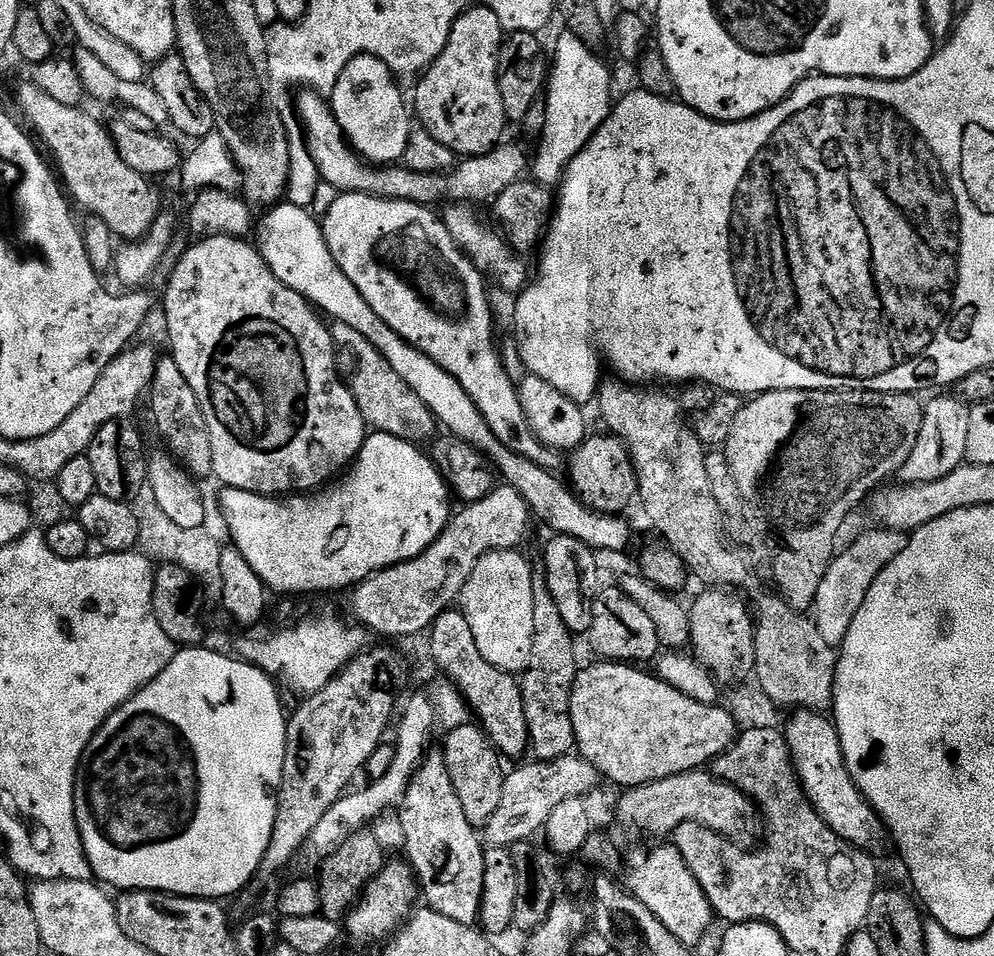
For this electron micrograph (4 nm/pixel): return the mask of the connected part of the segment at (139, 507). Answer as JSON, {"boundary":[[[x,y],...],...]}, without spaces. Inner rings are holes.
{"boundary":[[[203,476],[198,481],[203,500],[202,526],[177,526],[162,511],[151,484],[144,481],[135,489],[130,503],[138,523],[139,542],[137,549],[149,559],[182,566],[197,578],[203,597],[217,603],[222,596],[222,554],[229,541],[225,515],[222,514],[220,492],[223,484],[217,476]]]}

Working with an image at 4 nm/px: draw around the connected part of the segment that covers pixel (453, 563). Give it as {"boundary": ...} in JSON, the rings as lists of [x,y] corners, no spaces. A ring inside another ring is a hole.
{"boundary":[[[497,486],[486,498],[464,504],[461,509],[449,519],[442,534],[425,552],[413,560],[375,572],[369,580],[351,589],[352,608],[363,627],[382,636],[427,633],[433,622],[459,601],[461,590],[482,557],[520,546],[528,527],[534,524],[528,503],[511,486]]]}

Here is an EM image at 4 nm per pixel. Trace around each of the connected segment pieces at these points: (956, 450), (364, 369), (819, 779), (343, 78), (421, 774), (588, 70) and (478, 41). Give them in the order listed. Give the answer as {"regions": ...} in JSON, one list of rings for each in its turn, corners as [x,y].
{"regions":[[[[959,395],[936,396],[929,404],[923,405],[924,421],[918,442],[914,442],[914,450],[910,450],[910,458],[900,467],[899,479],[904,484],[925,484],[926,482],[938,482],[940,478],[946,478],[954,474],[961,464],[965,463],[966,437],[970,431],[970,407],[960,399]]],[[[333,323],[331,325],[332,340],[336,344],[336,366],[341,373],[352,372],[352,377],[347,377],[346,383],[352,389],[352,397],[358,402],[358,408],[364,418],[365,425],[377,432],[385,432],[403,440],[413,442],[431,441],[438,432],[436,415],[394,374],[390,362],[380,356],[380,351],[358,330],[350,330],[350,326]]],[[[807,710],[791,713],[792,721],[783,729],[788,740],[792,764],[800,777],[800,784],[814,810],[847,844],[861,848],[873,858],[881,858],[890,852],[890,837],[884,820],[868,805],[868,800],[850,778],[842,754],[842,742],[835,723],[827,715]]],[[[356,56],[344,67],[330,93],[332,113],[342,126],[344,139],[373,166],[392,166],[403,161],[414,127],[409,105],[404,105],[404,96],[396,83],[397,77],[386,62],[376,56]]],[[[432,750],[425,755],[419,770],[412,775],[410,786],[404,799],[398,805],[398,814],[402,818],[402,830],[406,830],[406,842],[403,851],[418,879],[418,888],[426,899],[427,907],[433,908],[446,918],[454,918],[454,922],[475,925],[480,919],[482,906],[482,874],[484,873],[484,849],[482,836],[466,818],[466,810],[462,810],[462,802],[458,802],[458,790],[454,790],[454,782],[450,780],[448,766],[443,751]]],[[[567,30],[561,32],[546,81],[546,126],[542,133],[545,140],[540,144],[540,153],[534,156],[534,164],[540,167],[541,174],[548,176],[552,172],[556,182],[563,181],[568,164],[586,147],[614,107],[612,76],[607,66],[582,38]]],[[[467,8],[454,22],[448,45],[440,57],[429,64],[419,77],[416,108],[414,104],[415,119],[419,127],[456,153],[457,157],[481,156],[505,139],[504,124],[509,123],[509,118],[504,112],[498,86],[500,46],[505,39],[504,27],[492,8]]]]}

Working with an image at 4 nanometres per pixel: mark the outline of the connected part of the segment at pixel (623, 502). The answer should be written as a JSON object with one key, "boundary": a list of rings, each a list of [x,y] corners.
{"boundary":[[[611,434],[603,435],[589,435],[578,447],[572,449],[567,479],[576,497],[587,508],[593,508],[595,512],[624,514],[638,496],[636,468],[632,465],[632,456],[623,441]]]}

